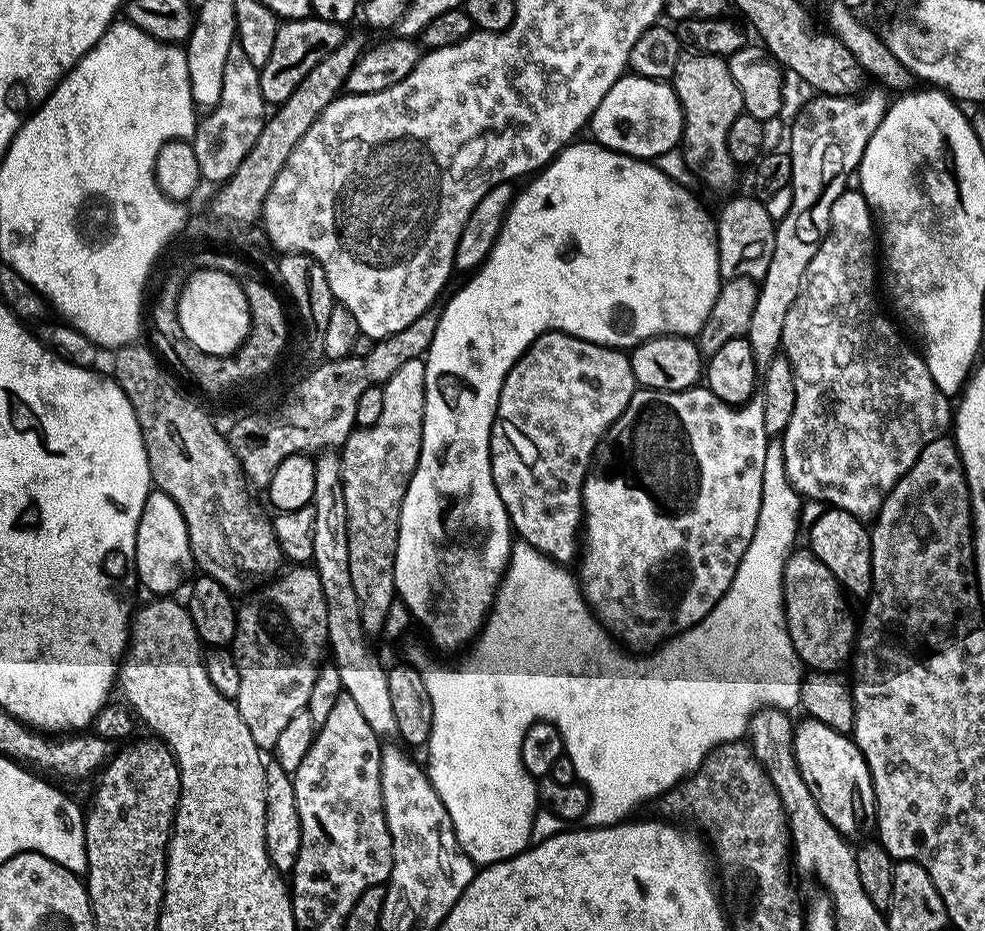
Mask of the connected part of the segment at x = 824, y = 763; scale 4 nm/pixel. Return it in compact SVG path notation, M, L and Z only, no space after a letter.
M804 718L795 725L793 748L802 782L810 786L818 810L845 838L867 837L867 832L871 833L876 826L876 795L868 763L855 739L818 720Z

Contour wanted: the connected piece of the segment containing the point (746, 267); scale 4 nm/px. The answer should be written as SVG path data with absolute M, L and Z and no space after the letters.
M751 195L736 196L718 212L716 245L720 255L720 274L725 281L732 279L763 280L770 258L774 254L777 221L765 205Z

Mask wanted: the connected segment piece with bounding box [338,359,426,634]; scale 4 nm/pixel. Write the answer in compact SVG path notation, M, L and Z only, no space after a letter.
M424 360L403 363L382 387L384 397L378 422L369 428L357 427L338 452L350 538L350 579L354 581L354 594L358 594L362 626L369 634L383 633L386 614L397 599L394 558L398 550L402 502L422 450L426 402Z

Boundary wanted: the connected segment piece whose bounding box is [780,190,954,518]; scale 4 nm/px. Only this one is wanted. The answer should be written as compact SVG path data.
M846 190L830 210L830 230L822 246L818 246L818 254L810 258L810 266L806 266L806 274L798 298L794 306L790 306L790 314L786 314L786 322L782 326L780 339L782 352L793 368L794 386L797 387L793 417L790 418L789 425L782 433L782 443L786 478L790 478L794 490L799 492L801 497L808 499L809 496L812 500L825 500L825 505L840 508L843 512L849 512L861 518L872 518L879 513L884 499L888 497L892 487L907 474L910 466L914 466L918 454L922 454L927 444L945 435L954 420L953 405L949 397L944 396L942 390L938 390L938 386L934 386L934 378L930 378L930 370L926 366L923 355L917 349L915 352L902 337L896 336L896 328L892 325L891 318L884 316L883 310L880 309L880 300L876 297L876 284L878 288L878 228L874 223L874 213L859 190Z

